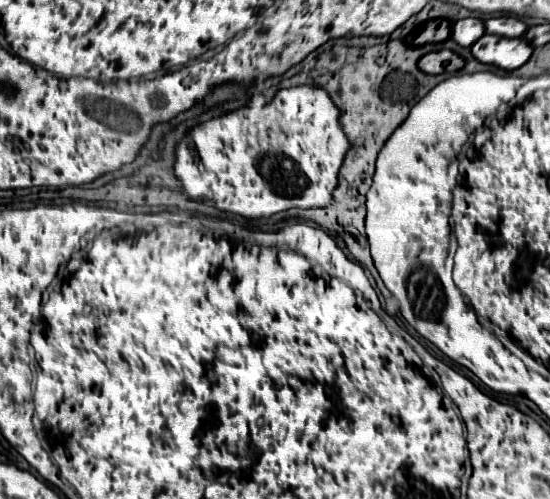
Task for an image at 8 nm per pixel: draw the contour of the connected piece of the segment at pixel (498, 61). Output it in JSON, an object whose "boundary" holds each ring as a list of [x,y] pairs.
{"boundary":[[[485,34],[471,46],[471,52],[479,62],[493,64],[503,70],[517,70],[531,58],[533,46],[525,38],[503,38]]]}

